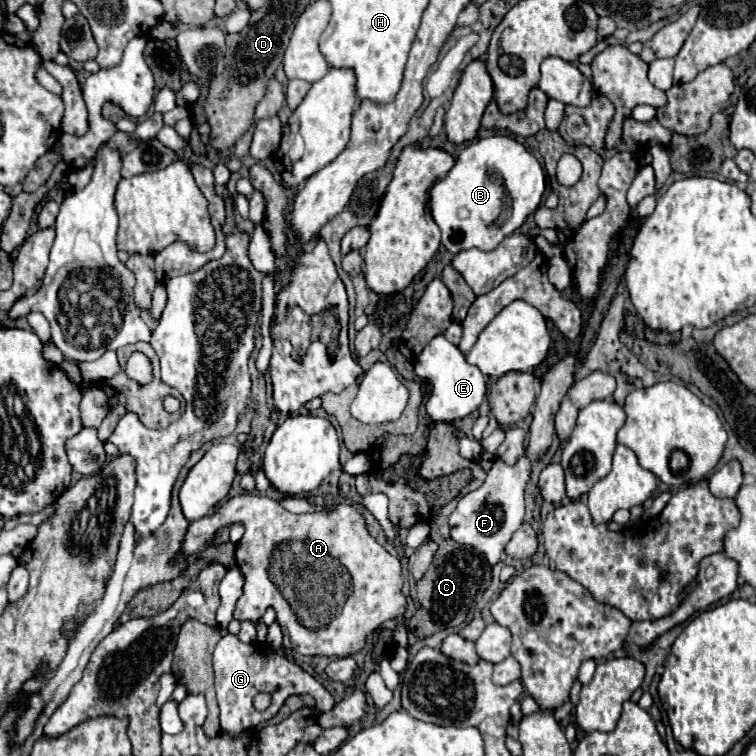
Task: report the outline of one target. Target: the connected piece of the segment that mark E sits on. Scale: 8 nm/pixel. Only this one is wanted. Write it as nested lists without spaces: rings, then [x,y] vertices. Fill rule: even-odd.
[[[442,334],[432,338],[432,342],[424,346],[414,370],[422,380],[428,380],[432,384],[432,392],[426,400],[426,410],[434,422],[462,420],[464,416],[474,412],[486,398],[486,376],[476,366],[468,364],[458,346],[442,338]]]

